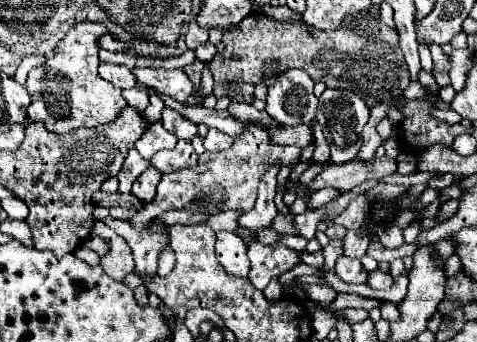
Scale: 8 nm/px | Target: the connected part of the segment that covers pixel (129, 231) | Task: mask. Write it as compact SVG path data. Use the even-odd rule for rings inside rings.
M108 216L104 222L106 222L106 226L110 226L112 230L116 230L116 234L124 236L126 240L132 240L132 236L134 236L134 228L132 228L126 220L118 220L118 218Z

